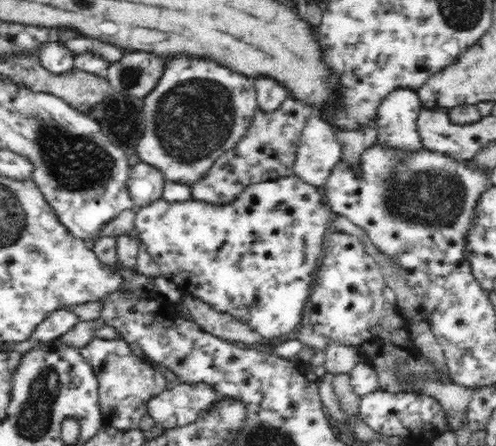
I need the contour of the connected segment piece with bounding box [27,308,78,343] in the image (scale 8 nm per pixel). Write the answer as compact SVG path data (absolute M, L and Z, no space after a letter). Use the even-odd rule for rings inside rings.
M66 308L49 310L43 319L34 326L34 330L28 334L27 338L43 343L53 342L66 333L76 322L78 320L75 314Z

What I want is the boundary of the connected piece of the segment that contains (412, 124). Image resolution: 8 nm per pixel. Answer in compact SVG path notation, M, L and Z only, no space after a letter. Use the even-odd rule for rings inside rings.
M397 89L389 96L386 96L377 111L374 145L382 150L397 152L401 160L408 160L408 158L412 158L414 154L425 150L424 141L417 128L418 112L420 112L422 108L423 106L419 102L418 95L412 90Z

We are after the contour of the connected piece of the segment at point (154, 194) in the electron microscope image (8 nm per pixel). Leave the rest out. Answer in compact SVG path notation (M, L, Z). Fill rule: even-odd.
M138 162L129 168L126 185L133 204L141 208L161 199L165 182L155 166Z

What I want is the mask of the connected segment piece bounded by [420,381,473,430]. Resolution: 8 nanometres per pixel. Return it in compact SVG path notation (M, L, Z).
M428 382L422 386L422 394L433 397L447 413L449 428L460 430L467 422L467 409L473 391L466 386L450 382Z

